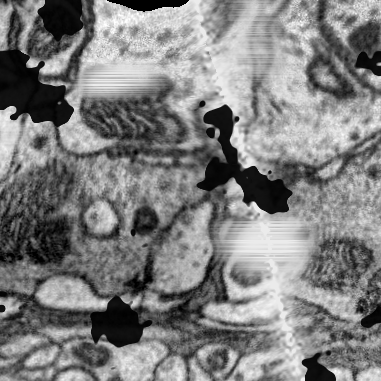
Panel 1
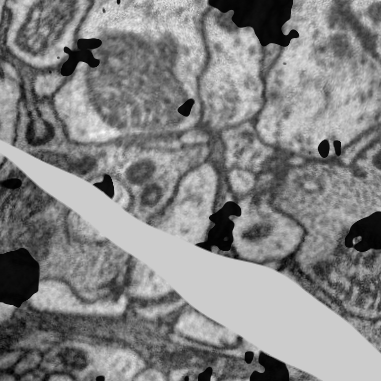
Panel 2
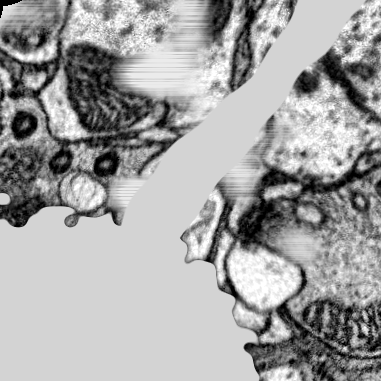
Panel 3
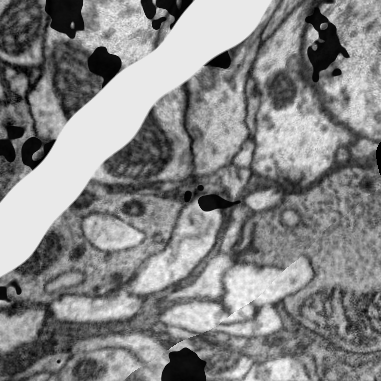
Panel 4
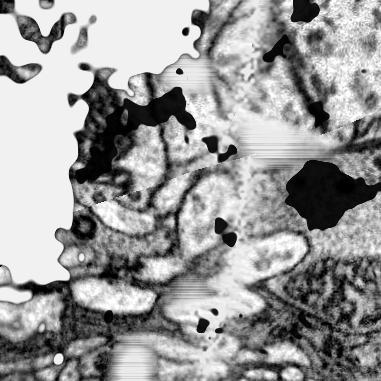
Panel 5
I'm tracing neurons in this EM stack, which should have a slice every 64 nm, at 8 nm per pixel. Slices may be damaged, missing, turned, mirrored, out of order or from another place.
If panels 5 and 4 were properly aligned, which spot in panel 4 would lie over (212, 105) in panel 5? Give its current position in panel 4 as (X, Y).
(234, 115)

